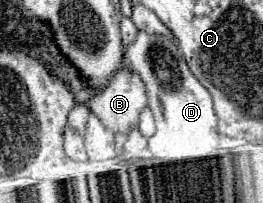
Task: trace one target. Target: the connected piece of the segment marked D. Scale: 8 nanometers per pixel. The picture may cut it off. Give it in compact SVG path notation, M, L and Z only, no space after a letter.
M138 32L136 40L126 46L124 50L124 64L136 72L146 86L148 92L148 108L154 114L156 120L156 134L148 140L148 148L154 158L162 158L168 162L174 162L174 158L212 158L218 152L218 128L216 128L216 114L212 106L210 92L194 78L190 72L184 56L176 48L172 36L152 36L148 32Z

